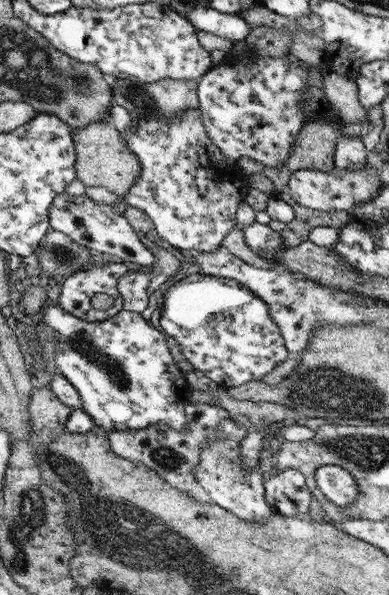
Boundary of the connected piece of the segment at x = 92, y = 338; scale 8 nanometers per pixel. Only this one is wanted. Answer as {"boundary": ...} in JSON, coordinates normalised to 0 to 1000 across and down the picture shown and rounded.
{"boundary":[[[152,504],[139,511],[126,513],[121,519],[105,521],[105,529],[111,529],[111,541],[147,558],[149,580],[144,582],[141,608],[147,618],[157,624],[162,632],[193,650],[193,655],[203,661],[208,671],[208,686],[239,704],[247,718],[262,721],[275,729],[290,728],[290,724],[342,724],[360,721],[378,721],[378,718],[398,714],[404,711],[424,711],[434,718],[450,719],[450,723],[476,721],[481,718],[481,697],[478,697],[478,682],[470,682],[470,666],[486,662],[486,642],[476,639],[470,625],[455,618],[455,612],[445,608],[440,595],[434,595],[434,585],[429,585],[429,576],[424,575],[424,565],[414,558],[404,558],[398,551],[388,551],[352,524],[311,521],[301,526],[296,533],[285,536],[272,536],[265,539],[249,541],[221,541],[213,536],[198,536],[193,529],[183,529],[183,524],[175,524],[170,518],[162,518],[159,511],[152,509]]]}

